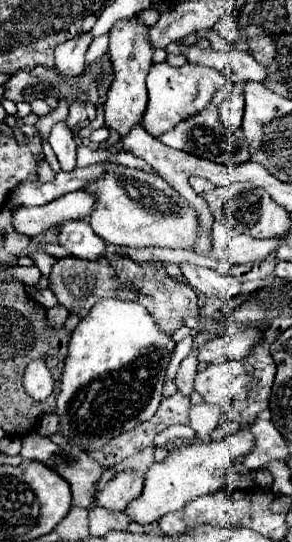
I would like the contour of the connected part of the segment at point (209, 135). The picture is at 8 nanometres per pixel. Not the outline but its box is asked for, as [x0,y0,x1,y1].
[160,81,250,165]

